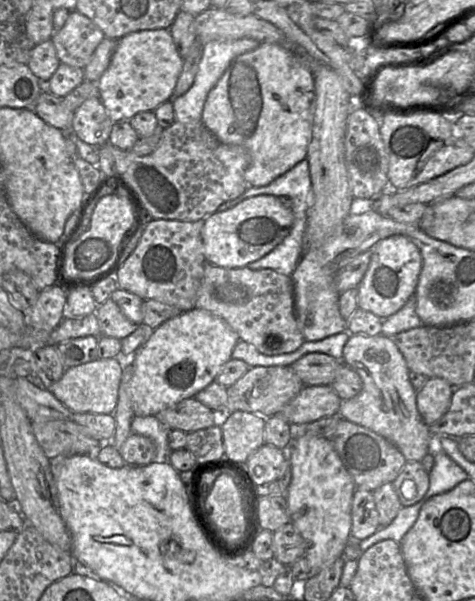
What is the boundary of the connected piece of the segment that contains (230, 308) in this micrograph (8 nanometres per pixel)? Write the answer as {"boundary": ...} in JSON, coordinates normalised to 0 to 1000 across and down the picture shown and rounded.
{"boundary":[[[434,434],[411,512],[436,516],[474,532],[505,566],[531,572],[556,591],[606,589],[623,584],[642,569],[621,522],[615,463],[575,448],[472,446]]]}

